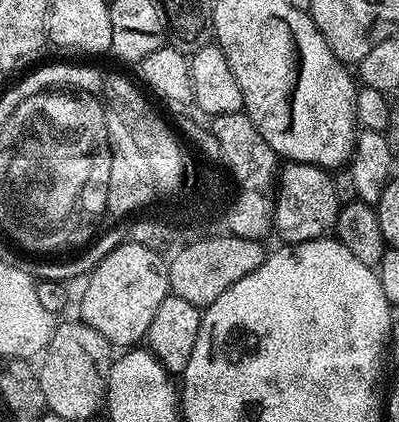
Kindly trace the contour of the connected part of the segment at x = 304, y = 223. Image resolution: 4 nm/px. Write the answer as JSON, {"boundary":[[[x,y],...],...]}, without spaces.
{"boundary":[[[289,163],[280,172],[275,203],[275,231],[286,244],[326,238],[335,228],[340,201],[332,174],[309,163]]]}

